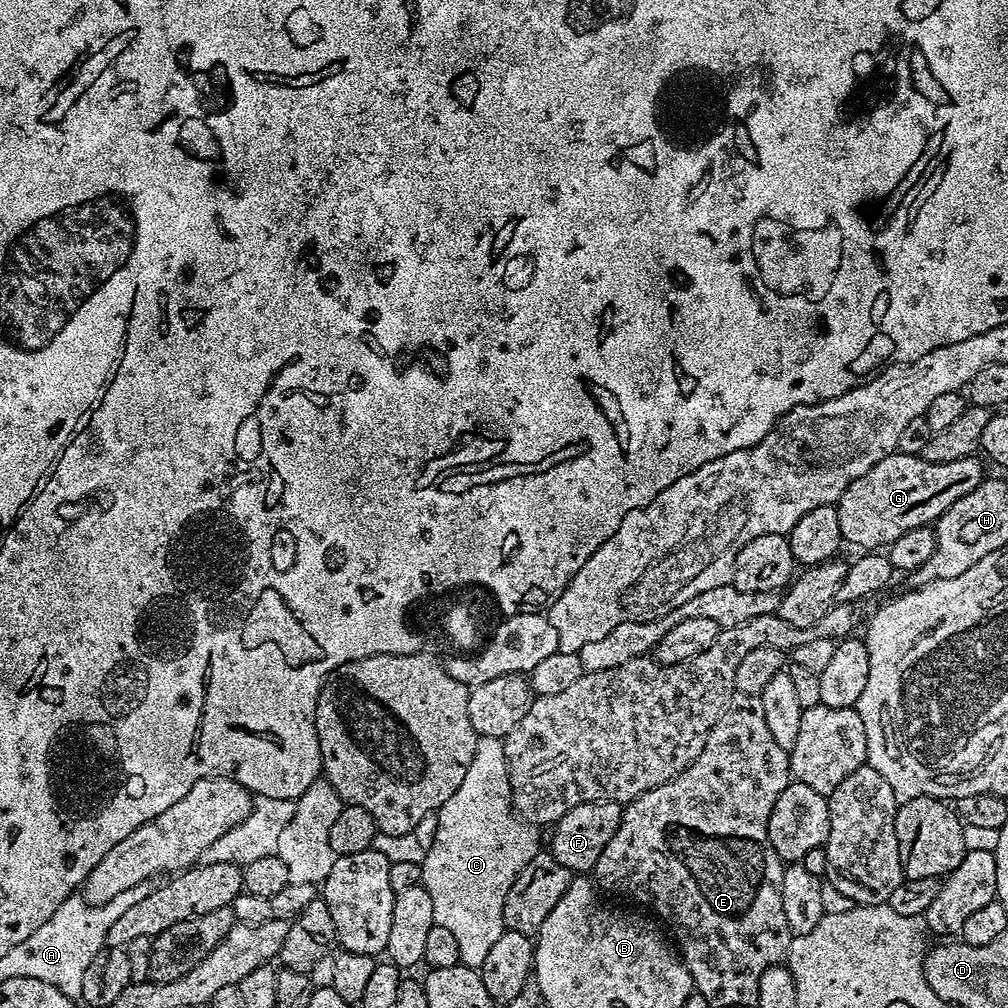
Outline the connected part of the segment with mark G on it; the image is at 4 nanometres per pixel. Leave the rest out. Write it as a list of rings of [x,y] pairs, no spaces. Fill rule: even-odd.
[[[899,450],[882,458],[862,478],[850,482],[850,486],[836,501],[840,539],[845,545],[857,544],[860,550],[872,550],[881,544],[887,545],[900,536],[901,530],[923,528],[931,525],[943,512],[950,510],[958,498],[970,494],[985,479],[984,468],[976,456],[967,456],[958,462],[926,462],[919,454],[911,456]]]

